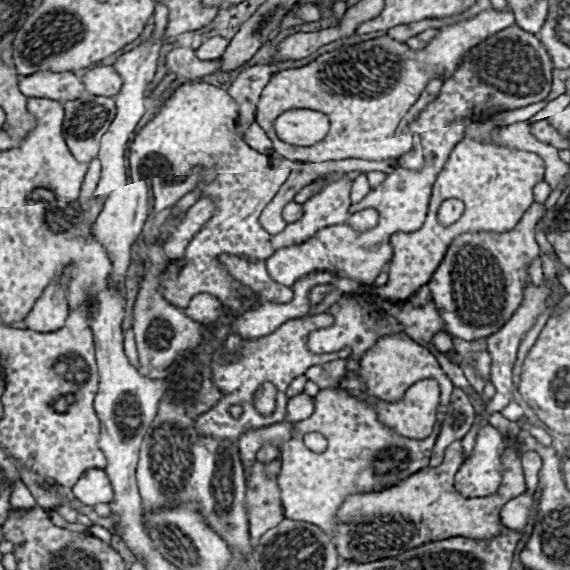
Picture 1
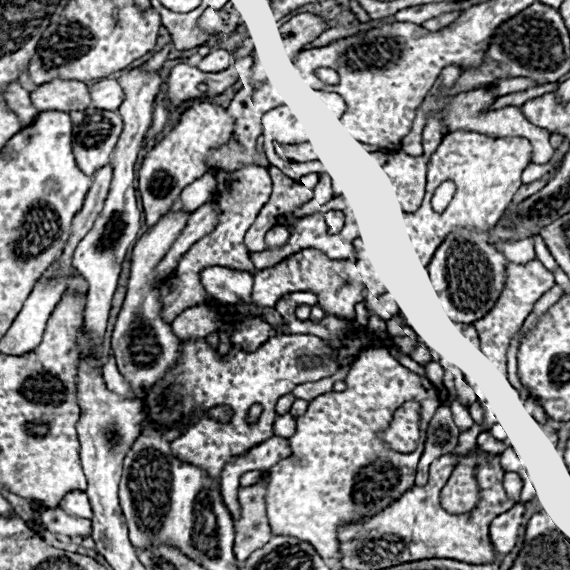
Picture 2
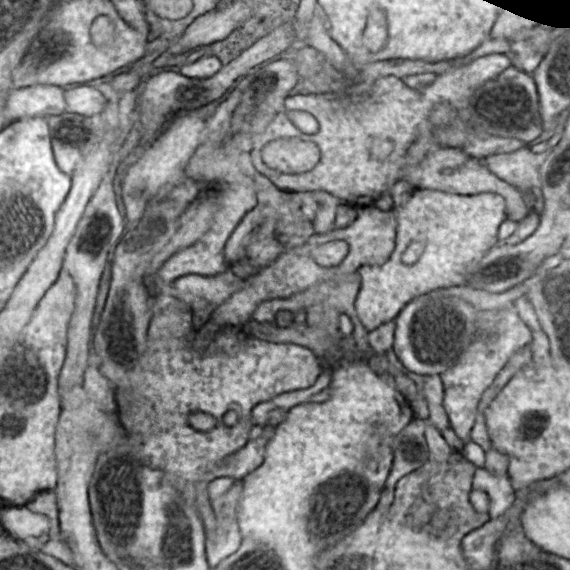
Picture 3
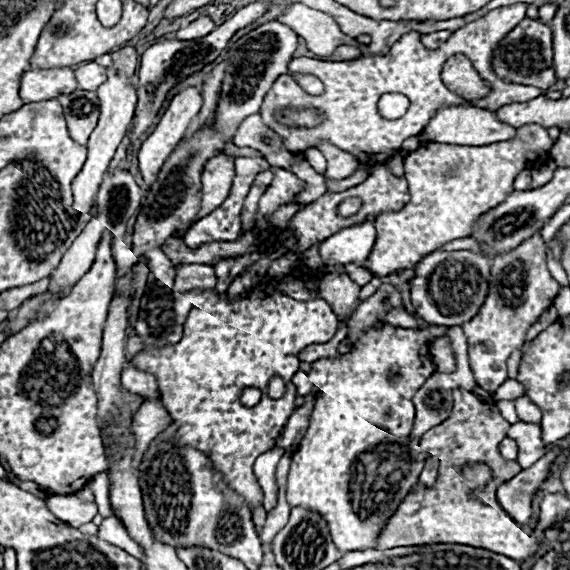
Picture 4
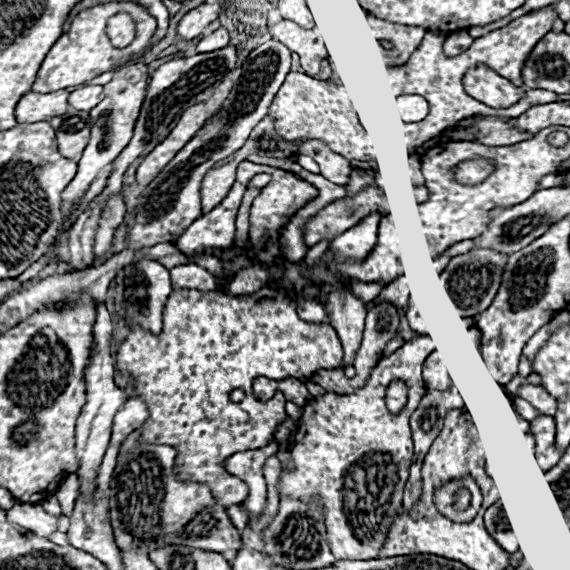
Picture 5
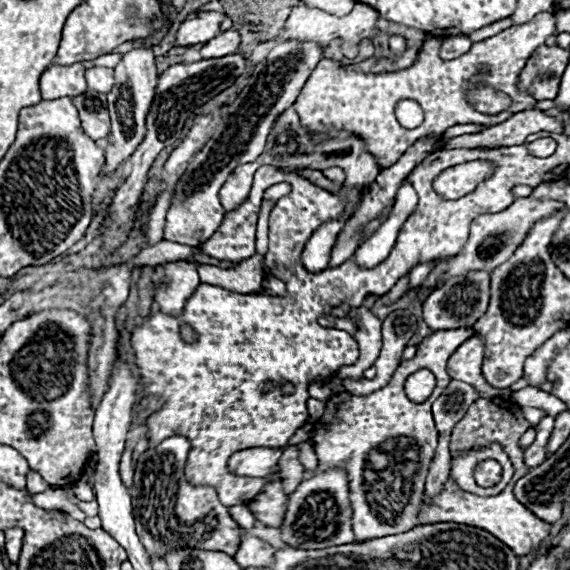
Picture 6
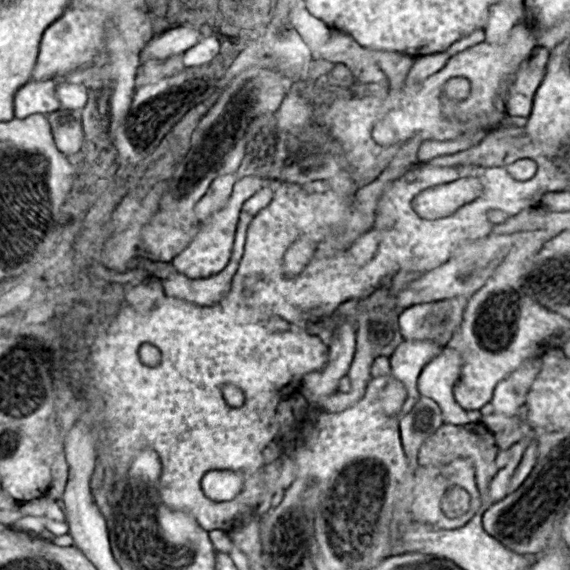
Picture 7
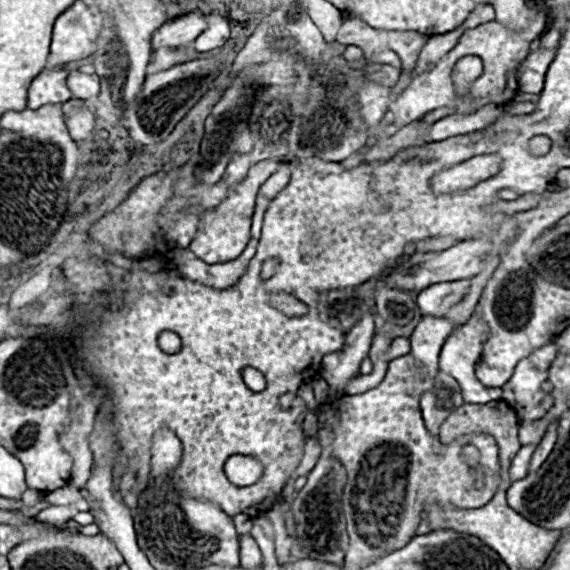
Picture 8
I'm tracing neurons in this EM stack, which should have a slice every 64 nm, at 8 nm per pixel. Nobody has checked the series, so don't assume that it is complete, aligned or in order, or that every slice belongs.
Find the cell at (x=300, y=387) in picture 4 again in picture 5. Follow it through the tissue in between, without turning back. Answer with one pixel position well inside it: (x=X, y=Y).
(x=296, y=391)

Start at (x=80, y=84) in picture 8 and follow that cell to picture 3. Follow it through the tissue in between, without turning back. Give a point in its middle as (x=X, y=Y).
(x=84, y=101)

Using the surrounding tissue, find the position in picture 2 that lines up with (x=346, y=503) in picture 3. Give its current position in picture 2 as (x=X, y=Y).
(x=381, y=486)

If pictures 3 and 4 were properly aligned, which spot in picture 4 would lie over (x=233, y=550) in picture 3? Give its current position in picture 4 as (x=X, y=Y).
(x=281, y=525)

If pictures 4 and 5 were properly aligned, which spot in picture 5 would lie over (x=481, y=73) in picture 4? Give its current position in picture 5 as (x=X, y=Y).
(x=505, y=80)

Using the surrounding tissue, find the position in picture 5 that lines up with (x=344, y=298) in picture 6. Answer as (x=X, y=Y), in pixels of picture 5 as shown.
(x=329, y=283)

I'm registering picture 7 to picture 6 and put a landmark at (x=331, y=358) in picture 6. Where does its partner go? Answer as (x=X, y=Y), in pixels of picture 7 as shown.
(x=299, y=365)

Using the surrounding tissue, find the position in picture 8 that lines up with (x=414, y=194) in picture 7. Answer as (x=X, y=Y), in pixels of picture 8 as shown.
(x=429, y=174)

